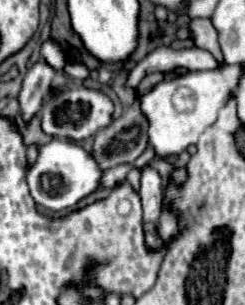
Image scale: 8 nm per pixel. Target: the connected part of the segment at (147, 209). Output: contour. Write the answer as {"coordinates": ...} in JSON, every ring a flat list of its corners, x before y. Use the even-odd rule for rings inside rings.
{"coordinates":[[151,165,141,169,141,187,139,187,141,203,143,203,143,223,145,223,145,243,149,249,159,249,161,239,155,235,155,225,161,213,163,199,163,179,159,171]]}

